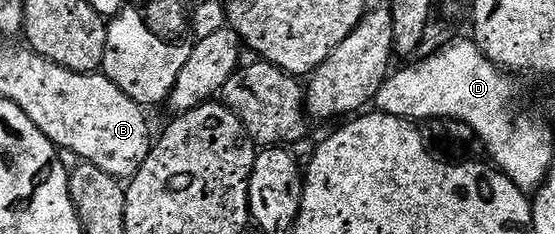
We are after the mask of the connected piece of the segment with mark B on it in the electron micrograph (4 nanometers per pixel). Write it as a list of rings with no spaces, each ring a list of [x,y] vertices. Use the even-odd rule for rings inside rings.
[[[73,72],[64,76],[64,80],[68,80],[68,91],[55,90],[52,96],[44,96],[40,88],[28,88],[20,100],[36,112],[36,124],[51,138],[57,149],[62,150],[64,145],[72,144],[72,149],[76,148],[73,157],[84,152],[81,161],[92,156],[89,165],[94,160],[100,160],[100,164],[104,164],[100,171],[112,168],[109,176],[124,182],[131,181],[154,150],[154,135],[148,126],[149,113],[105,75]]]

